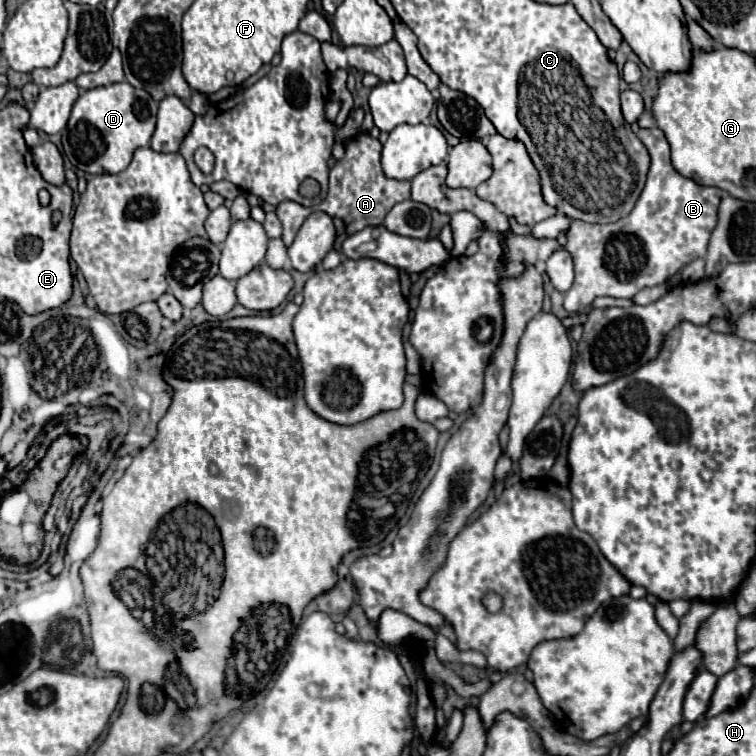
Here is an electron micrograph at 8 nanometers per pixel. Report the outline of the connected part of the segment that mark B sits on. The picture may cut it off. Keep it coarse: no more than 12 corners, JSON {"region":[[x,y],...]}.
{"region":[[659,127],[633,211],[573,219],[571,315],[631,299],[705,257],[719,187],[671,165]]}

